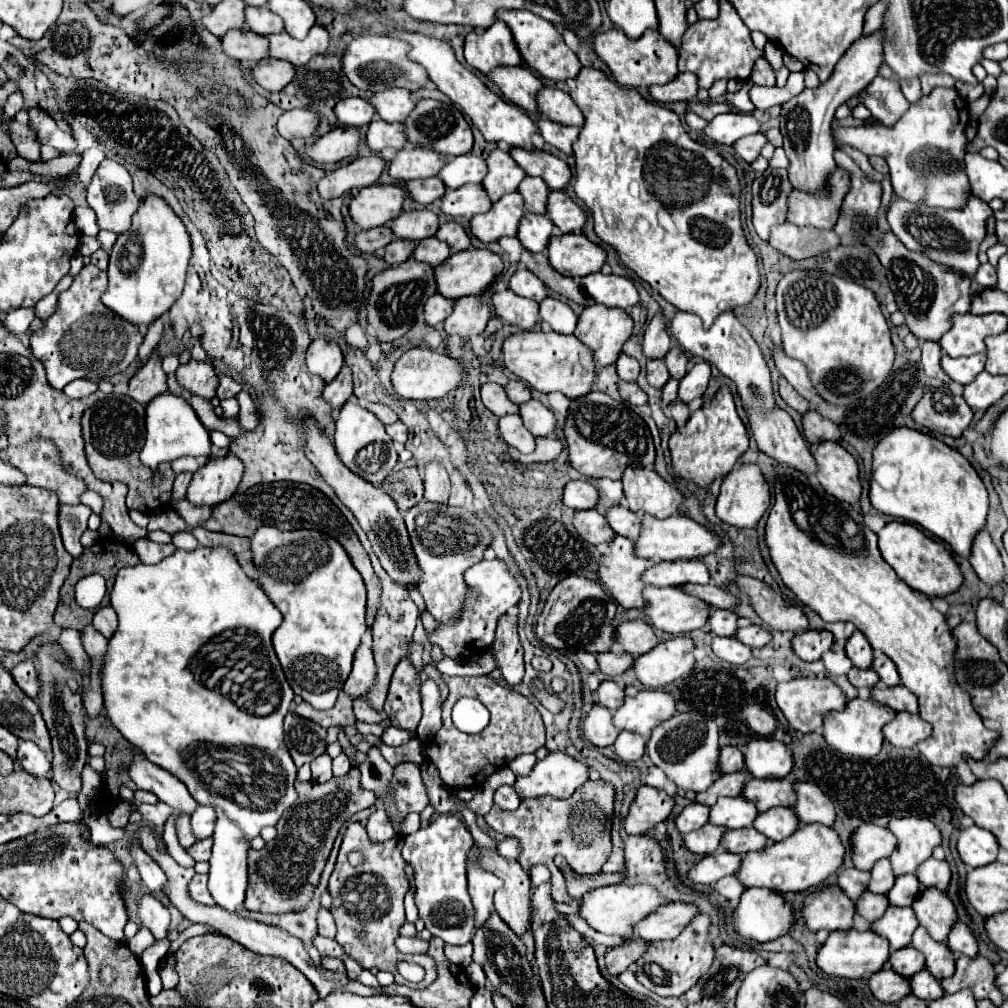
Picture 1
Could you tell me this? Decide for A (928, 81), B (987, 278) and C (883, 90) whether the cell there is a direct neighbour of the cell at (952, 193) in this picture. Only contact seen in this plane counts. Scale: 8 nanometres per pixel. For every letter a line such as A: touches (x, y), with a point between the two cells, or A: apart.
A: touches (938, 87)
B: apart
C: touches (896, 121)

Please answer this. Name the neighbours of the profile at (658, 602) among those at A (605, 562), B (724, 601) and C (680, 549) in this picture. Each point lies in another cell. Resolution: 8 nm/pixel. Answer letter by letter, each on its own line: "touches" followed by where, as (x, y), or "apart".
A: touches (643, 597)
B: touches (695, 597)
C: apart

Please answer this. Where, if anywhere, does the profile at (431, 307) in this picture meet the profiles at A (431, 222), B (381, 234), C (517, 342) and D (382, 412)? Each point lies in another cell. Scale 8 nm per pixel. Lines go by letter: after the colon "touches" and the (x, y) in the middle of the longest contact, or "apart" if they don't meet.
A: apart
B: apart
C: apart
D: apart

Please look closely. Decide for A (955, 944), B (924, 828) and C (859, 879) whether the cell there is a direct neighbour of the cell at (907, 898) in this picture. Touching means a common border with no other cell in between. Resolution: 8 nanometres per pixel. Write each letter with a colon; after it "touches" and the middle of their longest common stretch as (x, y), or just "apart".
A: apart
B: touches (905, 874)
C: apart

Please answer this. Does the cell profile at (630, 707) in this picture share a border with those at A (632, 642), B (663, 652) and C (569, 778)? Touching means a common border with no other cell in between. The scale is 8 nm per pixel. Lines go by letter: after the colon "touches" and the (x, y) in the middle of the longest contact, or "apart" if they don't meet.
A: apart
B: touches (652, 688)
C: apart

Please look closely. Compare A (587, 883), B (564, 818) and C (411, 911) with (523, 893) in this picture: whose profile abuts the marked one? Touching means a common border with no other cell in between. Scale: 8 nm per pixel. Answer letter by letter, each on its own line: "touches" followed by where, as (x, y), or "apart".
A: apart
B: touches (522, 866)
C: apart

